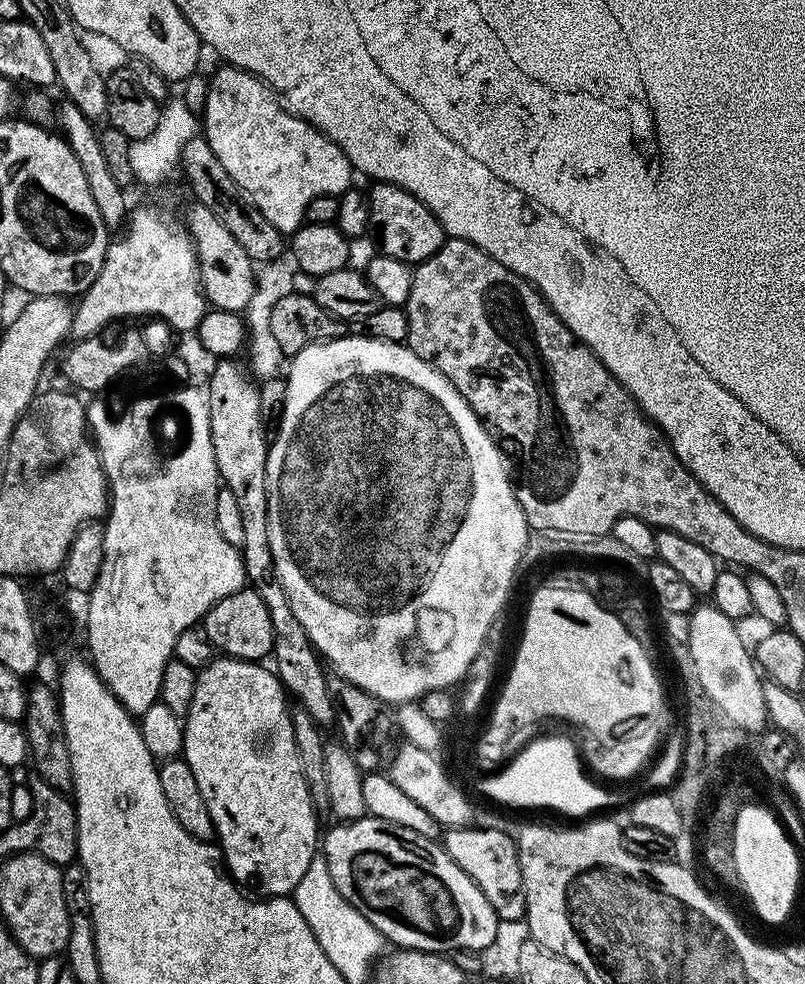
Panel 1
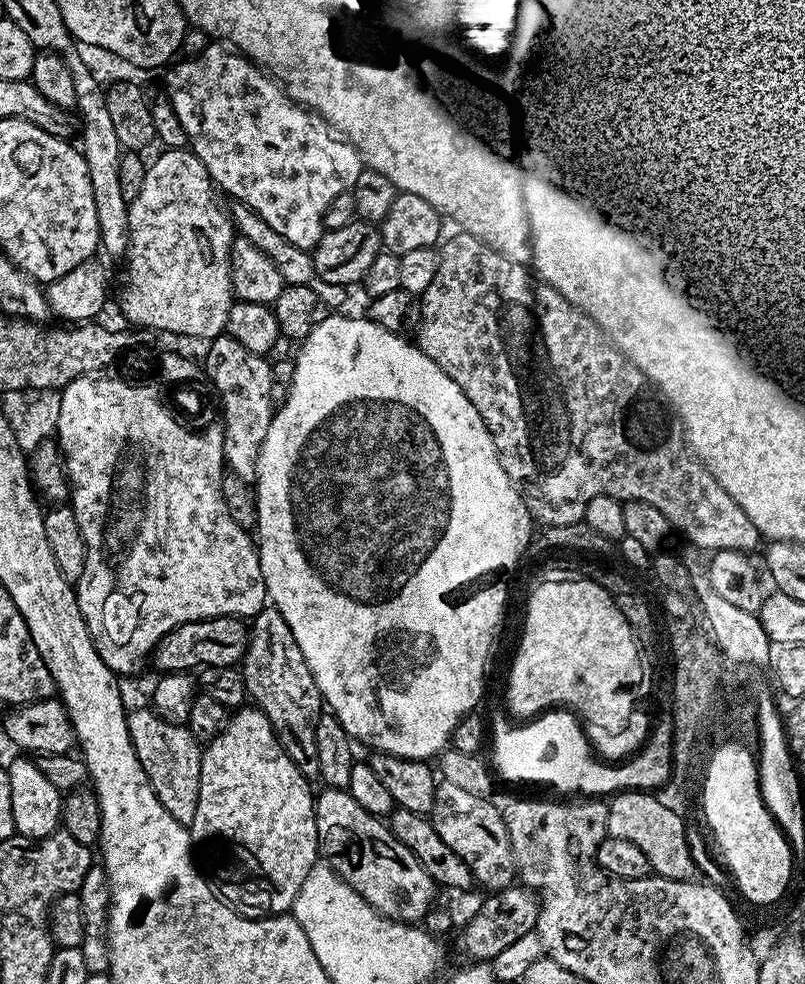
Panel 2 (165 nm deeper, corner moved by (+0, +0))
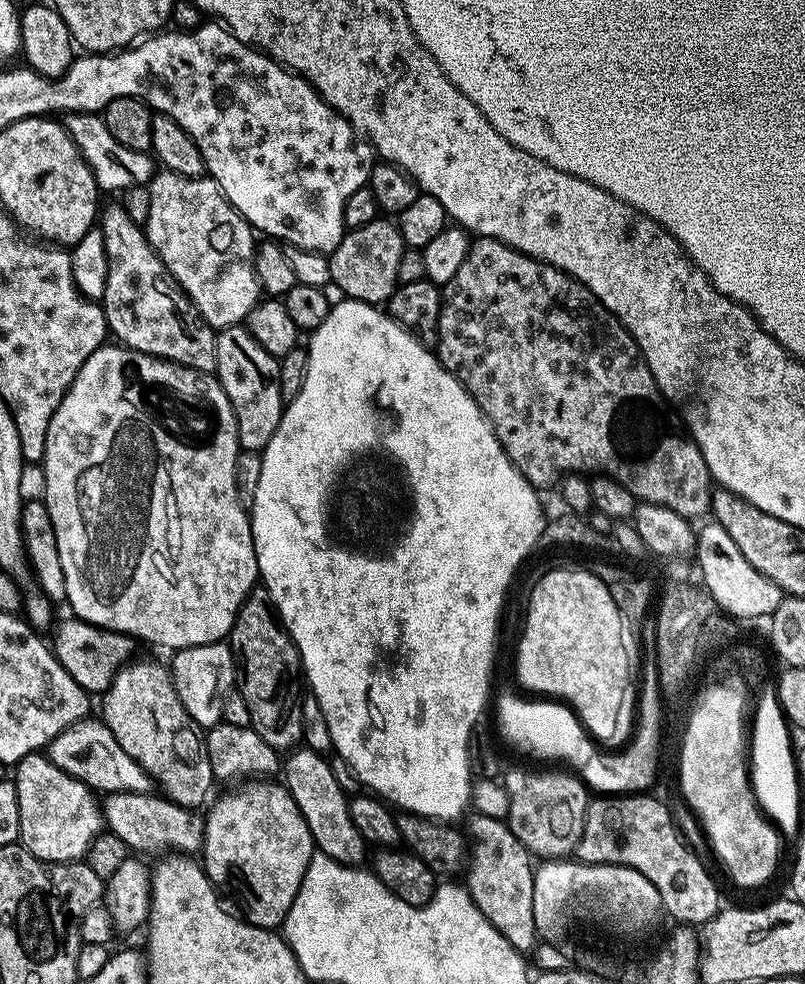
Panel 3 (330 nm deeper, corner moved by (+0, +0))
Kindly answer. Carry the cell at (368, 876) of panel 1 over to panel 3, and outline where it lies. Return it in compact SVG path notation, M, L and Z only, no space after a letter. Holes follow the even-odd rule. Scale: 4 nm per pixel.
M306 746L297 747L287 759L282 764L282 783L294 798L302 818L306 818L313 845L338 862L353 866L363 865L366 842L362 834L354 828L354 822L350 822L349 797L342 786L338 786L338 778L334 778L331 763L321 753Z

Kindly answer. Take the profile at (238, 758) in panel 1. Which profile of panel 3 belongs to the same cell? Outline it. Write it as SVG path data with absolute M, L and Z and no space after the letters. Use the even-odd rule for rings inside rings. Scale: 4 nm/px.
M260 778L255 782L244 782L236 788L233 792L228 792L225 796L220 796L216 801L211 801L212 809L206 812L204 816L204 846L202 849L202 867L204 873L207 874L209 880L217 889L223 890L225 888L228 892L233 892L234 895L240 899L240 904L244 907L243 915L246 917L249 924L256 924L260 928L275 929L277 926L283 925L286 914L290 910L290 906L294 902L294 898L298 894L298 886L302 886L302 878L306 874L306 866L310 866L310 858L314 854L314 845L312 843L312 835L310 834L310 826L306 822L306 818L302 818L302 814L298 810L298 806L294 802L294 798L289 794L288 789L284 787L283 783L276 782L268 778Z

